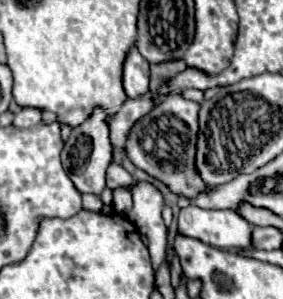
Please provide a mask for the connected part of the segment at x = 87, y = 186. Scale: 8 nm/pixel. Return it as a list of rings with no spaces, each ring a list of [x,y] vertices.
[[[94,110],[92,116],[82,126],[72,130],[72,134],[62,150],[62,164],[80,194],[100,196],[102,190],[106,188],[106,170],[110,166],[110,160],[112,160],[112,146],[110,146],[110,138],[108,138],[108,124],[104,120],[104,112]]]

